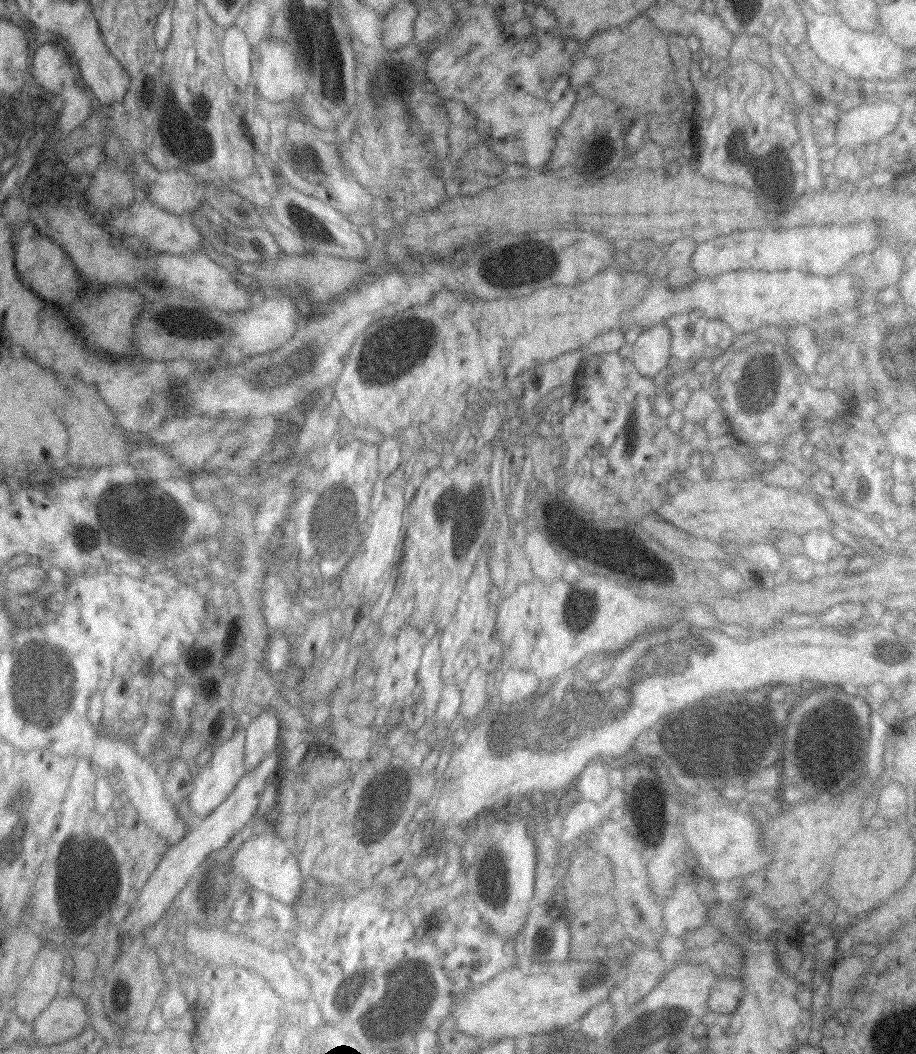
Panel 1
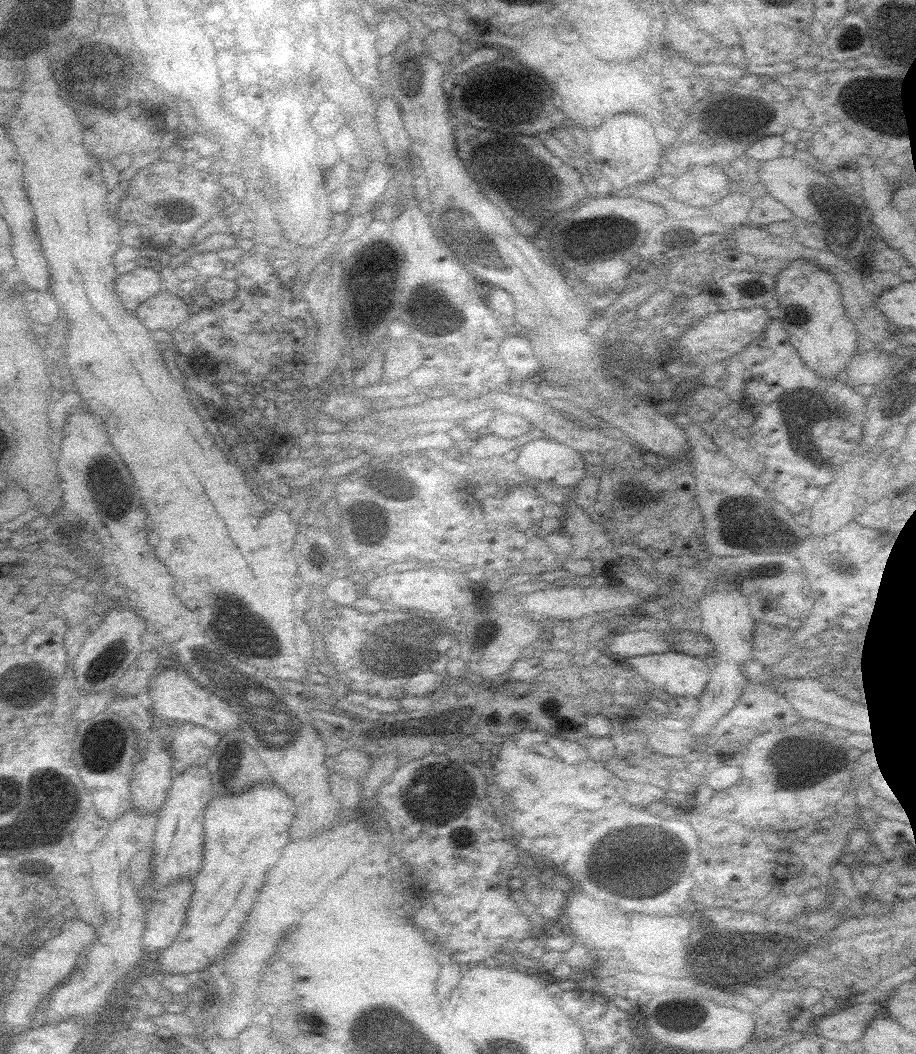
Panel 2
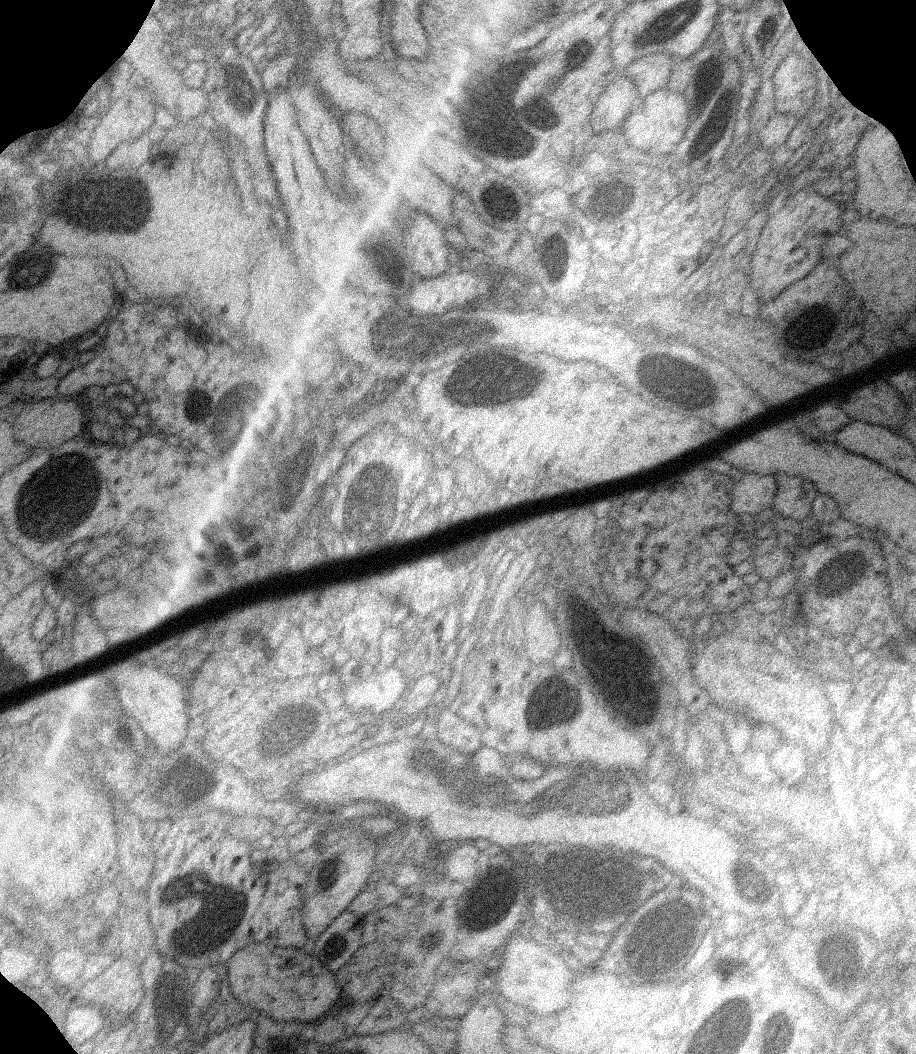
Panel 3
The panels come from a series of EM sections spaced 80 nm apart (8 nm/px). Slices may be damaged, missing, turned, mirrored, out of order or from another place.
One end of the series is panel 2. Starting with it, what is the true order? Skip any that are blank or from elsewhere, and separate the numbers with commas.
2, 3, 1

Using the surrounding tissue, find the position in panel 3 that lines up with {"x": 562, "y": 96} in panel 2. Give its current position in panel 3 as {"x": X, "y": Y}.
{"x": 622, "y": 980}

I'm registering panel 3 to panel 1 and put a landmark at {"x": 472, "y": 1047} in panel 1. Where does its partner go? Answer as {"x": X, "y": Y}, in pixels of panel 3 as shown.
{"x": 235, "y": 1006}

